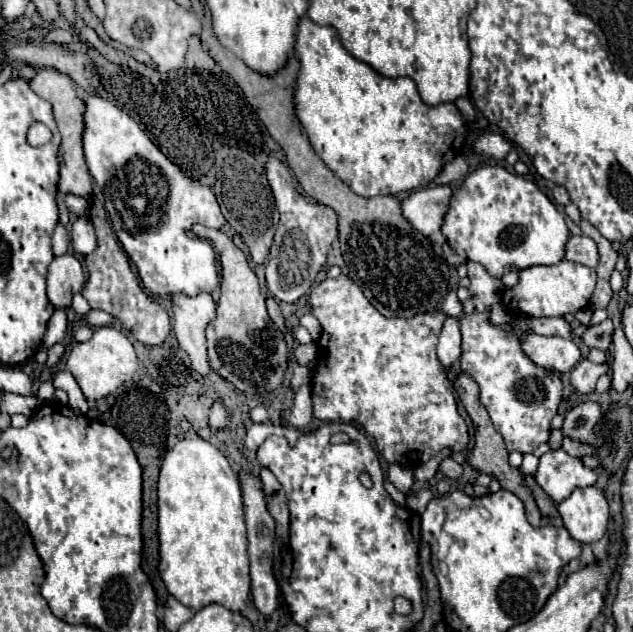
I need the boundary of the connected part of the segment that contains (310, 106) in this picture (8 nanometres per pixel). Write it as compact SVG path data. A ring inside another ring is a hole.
M302 16L300 22L298 22L298 28L296 28L296 54L298 54L298 60L300 60L300 70L298 70L298 76L296 76L296 90L294 90L296 116L302 124L302 128L306 130L308 140L310 140L312 148L316 150L316 154L356 194L360 194L360 196L386 196L386 194L396 196L400 192L410 192L410 190L416 190L416 188L424 188L424 186L428 186L428 182L432 182L436 178L436 174L440 172L440 168L446 162L450 162L458 152L462 152L462 146L464 146L464 140L466 140L466 134L468 134L468 124L464 122L460 110L452 102L446 102L446 104L440 104L440 106L428 106L428 104L422 102L422 98L416 90L416 84L410 78L384 78L384 76L380 76L368 64L356 60L354 56L350 56L344 50L344 46L340 44L336 28L320 26L320 24L312 22L308 16Z

